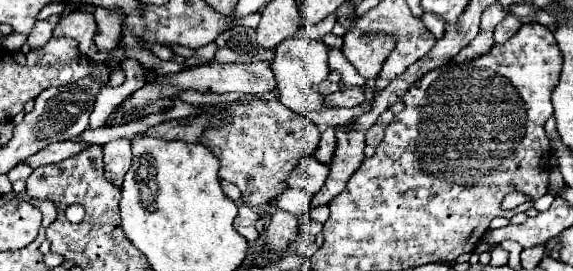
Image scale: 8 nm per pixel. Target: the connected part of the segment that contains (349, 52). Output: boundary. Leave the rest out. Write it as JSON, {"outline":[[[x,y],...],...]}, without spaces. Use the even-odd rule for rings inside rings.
{"outline":[[[350,28],[344,36],[344,56],[366,80],[376,78],[388,54],[392,52],[396,40],[386,32],[364,32],[360,28]]]}

